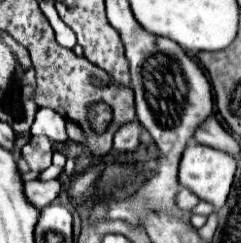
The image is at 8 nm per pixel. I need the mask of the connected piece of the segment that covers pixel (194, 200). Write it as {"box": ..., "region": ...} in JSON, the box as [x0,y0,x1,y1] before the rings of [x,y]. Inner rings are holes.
{"box":[176,188,200,210],"region":[[[180,188],[178,194],[176,194],[176,206],[178,206],[180,210],[190,210],[190,208],[194,208],[198,202],[200,202],[198,196],[192,194],[192,192],[186,190],[186,188]]]}

